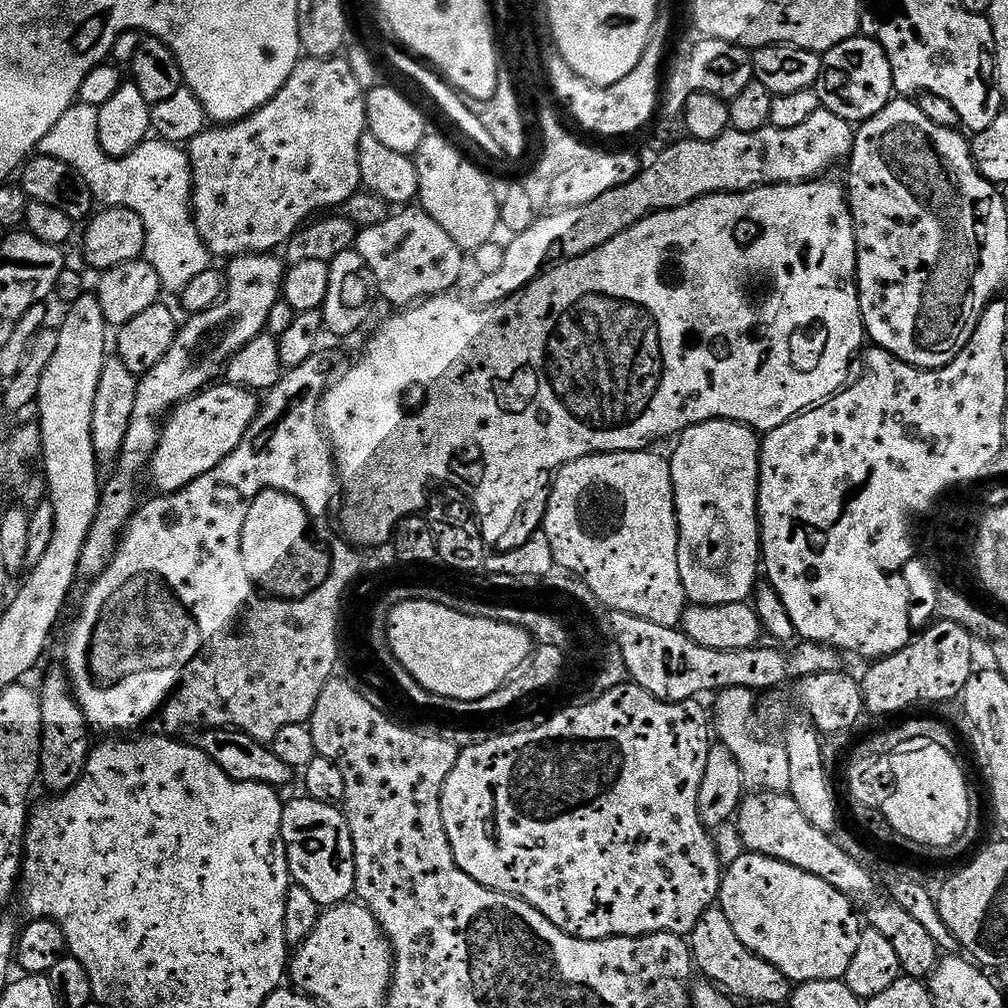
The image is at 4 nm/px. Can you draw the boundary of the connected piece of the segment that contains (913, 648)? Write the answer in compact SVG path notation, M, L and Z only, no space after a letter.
M940 620L933 628L928 628L924 633L917 635L912 643L907 644L901 652L893 656L885 656L873 663L872 668L862 676L864 690L864 707L869 713L876 716L888 716L891 712L904 712L915 704L940 704L943 700L952 700L963 693L968 679L972 677L972 644L974 638L962 626L954 622Z

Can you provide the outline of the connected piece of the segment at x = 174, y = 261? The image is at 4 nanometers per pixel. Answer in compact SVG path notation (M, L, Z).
M75 103L54 122L54 130L42 138L38 149L39 155L49 156L70 166L85 180L101 205L110 208L125 208L138 218L142 218L142 226L146 230L143 259L154 266L154 274L158 274L160 287L165 293L180 294L199 275L210 268L208 245L198 234L196 220L192 216L192 161L188 153L179 144L167 144L159 138L149 138L130 154L125 156L107 156L98 142L98 108L94 104Z

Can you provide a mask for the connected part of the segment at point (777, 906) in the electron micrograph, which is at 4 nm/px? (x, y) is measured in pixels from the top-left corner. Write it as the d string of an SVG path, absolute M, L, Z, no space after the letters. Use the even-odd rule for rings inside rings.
M757 852L743 854L732 865L727 865L720 881L718 907L726 914L734 934L742 941L742 946L749 948L758 958L770 962L786 978L796 984L805 984L811 980L843 980L850 962L858 951L858 938L862 931L862 920L856 917L853 901L843 896L830 882L822 882L798 866L778 862L769 856L759 856Z

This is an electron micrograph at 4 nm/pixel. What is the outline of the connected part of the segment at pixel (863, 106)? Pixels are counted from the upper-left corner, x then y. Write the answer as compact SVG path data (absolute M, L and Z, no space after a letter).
M857 34L823 53L818 91L821 105L843 120L863 122L878 114L894 99L892 71L883 43Z

